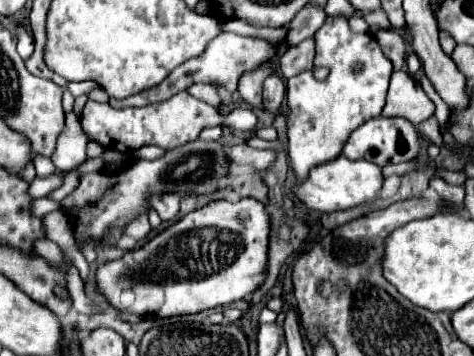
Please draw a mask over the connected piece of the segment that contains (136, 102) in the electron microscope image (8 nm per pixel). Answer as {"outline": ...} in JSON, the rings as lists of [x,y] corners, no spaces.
{"outline":[[[219,33],[213,41],[209,41],[209,45],[205,47],[205,53],[185,61],[185,65],[179,65],[161,85],[147,89],[145,93],[137,93],[133,97],[127,99],[109,99],[109,105],[115,109],[125,109],[125,107],[145,107],[151,103],[159,103],[165,101],[169,97],[173,97],[179,91],[189,89],[195,83],[207,83],[207,85],[215,85],[215,87],[225,87],[229,93],[237,91],[237,81],[243,73],[257,69],[263,61],[269,61],[275,55],[275,45],[265,41],[265,39],[257,39],[257,37],[241,37],[235,33]]]}

